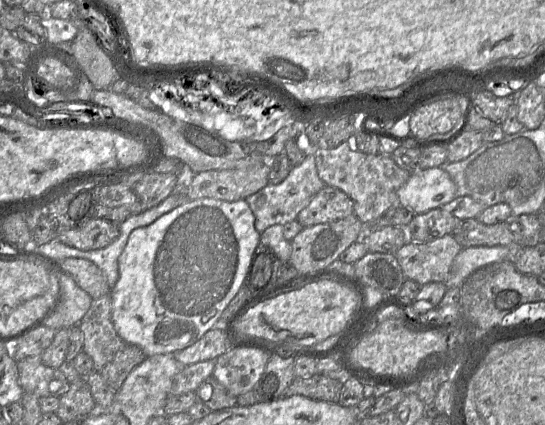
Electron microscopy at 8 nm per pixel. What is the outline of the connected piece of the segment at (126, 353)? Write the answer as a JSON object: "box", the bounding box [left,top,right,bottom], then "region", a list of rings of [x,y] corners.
{"box":[79,294,146,393],"region":[[[110,294],[92,301],[79,327],[83,333],[83,351],[92,358],[94,371],[98,372],[117,393],[130,372],[145,360],[146,355],[142,349],[127,343],[116,332],[112,322]]]}

